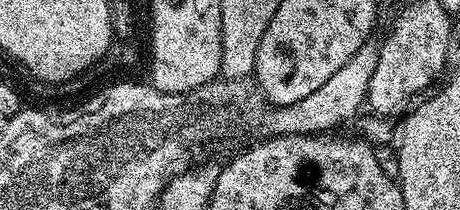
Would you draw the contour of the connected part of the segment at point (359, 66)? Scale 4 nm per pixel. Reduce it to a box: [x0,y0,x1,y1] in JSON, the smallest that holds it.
[267,41,379,136]

